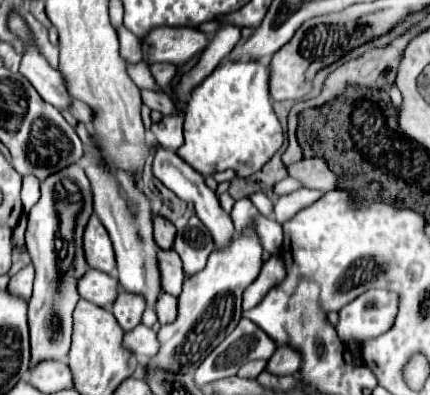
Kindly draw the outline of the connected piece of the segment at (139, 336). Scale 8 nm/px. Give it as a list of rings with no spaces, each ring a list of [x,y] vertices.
[[[138,324],[134,330],[126,332],[122,338],[122,346],[130,350],[138,360],[146,360],[156,354],[158,350],[158,340],[156,340],[156,330]]]

